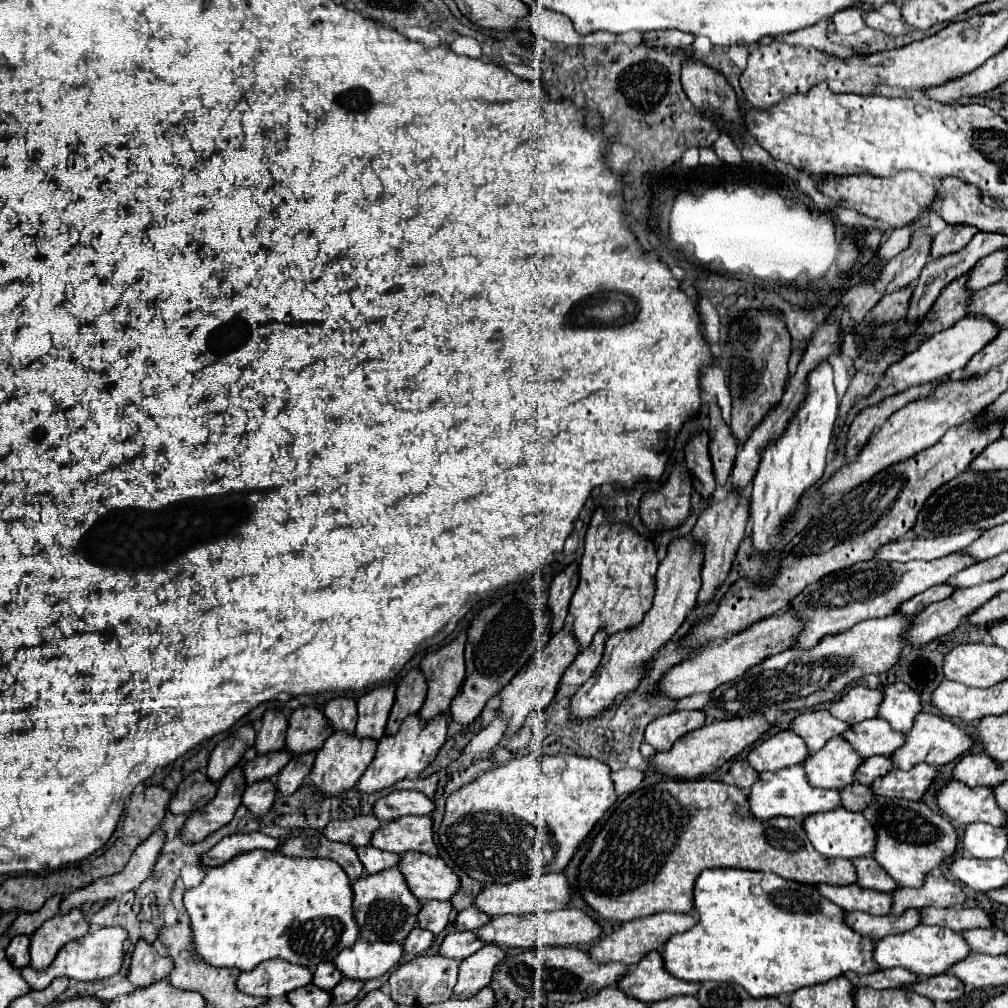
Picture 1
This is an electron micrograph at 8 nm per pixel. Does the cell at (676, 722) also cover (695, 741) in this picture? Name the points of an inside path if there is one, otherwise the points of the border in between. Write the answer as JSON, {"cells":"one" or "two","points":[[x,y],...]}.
{"cells":"two","points":[[656,753],[669,752],[682,736],[696,731],[698,728],[703,728],[707,723]]}

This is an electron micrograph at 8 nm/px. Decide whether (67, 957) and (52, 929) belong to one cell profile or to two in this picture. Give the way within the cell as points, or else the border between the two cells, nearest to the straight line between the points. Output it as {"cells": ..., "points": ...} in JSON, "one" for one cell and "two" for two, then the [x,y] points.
{"cells":"two","points":[[30,965],[37,971],[47,970],[48,966],[56,959],[58,952],[68,942],[79,940],[89,933]]}

